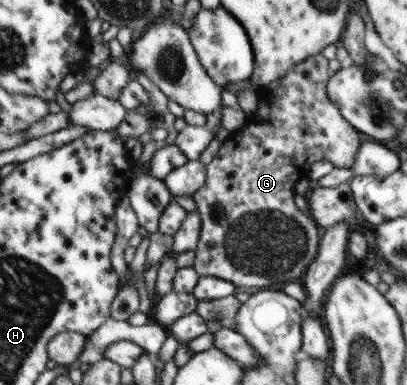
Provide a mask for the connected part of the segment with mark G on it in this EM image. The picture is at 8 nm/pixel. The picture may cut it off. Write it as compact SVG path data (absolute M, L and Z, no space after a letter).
M321 53L316 54L316 56L310 56L310 58L307 58L304 62L296 64L294 68L290 68L290 70L283 75L282 80L276 80L275 83L272 83L268 87L261 87L258 91L258 108L253 114L247 114L248 124L243 129L230 133L230 136L221 143L221 147L218 149L218 154L216 154L214 160L212 160L210 164L205 165L206 182L204 182L204 186L192 196L196 202L197 211L200 213L201 218L200 240L198 240L193 262L194 270L196 270L196 274L198 274L199 277L214 276L214 278L221 278L222 280L234 284L234 286L238 288L238 291L259 291L261 288L281 288L286 283L300 280L300 276L304 274L310 266L310 263L316 258L320 242L318 228L315 221L304 214L303 211L300 211L295 203L294 188L296 183L300 182L304 176L308 175L310 166L312 166L314 162L322 160L323 158L327 159L328 162L332 162L333 166L336 168L351 169L354 160L356 160L356 152L358 152L358 148L360 148L360 144L362 144L359 131L340 114L340 110L338 110L336 104L328 98L327 86L331 77L328 74L328 61L329 60Z

